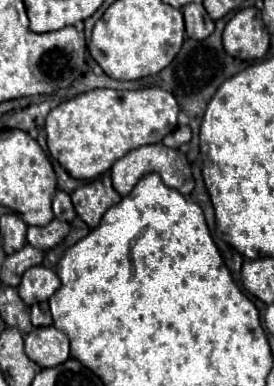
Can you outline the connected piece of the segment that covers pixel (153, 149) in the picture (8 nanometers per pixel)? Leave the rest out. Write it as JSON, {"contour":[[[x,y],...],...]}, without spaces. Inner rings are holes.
{"contour":[[[156,143],[156,145],[144,145],[140,149],[134,149],[134,151],[128,151],[122,159],[118,159],[114,165],[112,165],[112,183],[114,183],[114,189],[124,197],[132,191],[132,187],[148,173],[158,173],[162,177],[162,181],[172,187],[172,189],[178,189],[182,195],[190,195],[194,189],[194,179],[191,172],[191,166],[187,158],[182,155],[178,149],[170,149],[162,143]]]}

